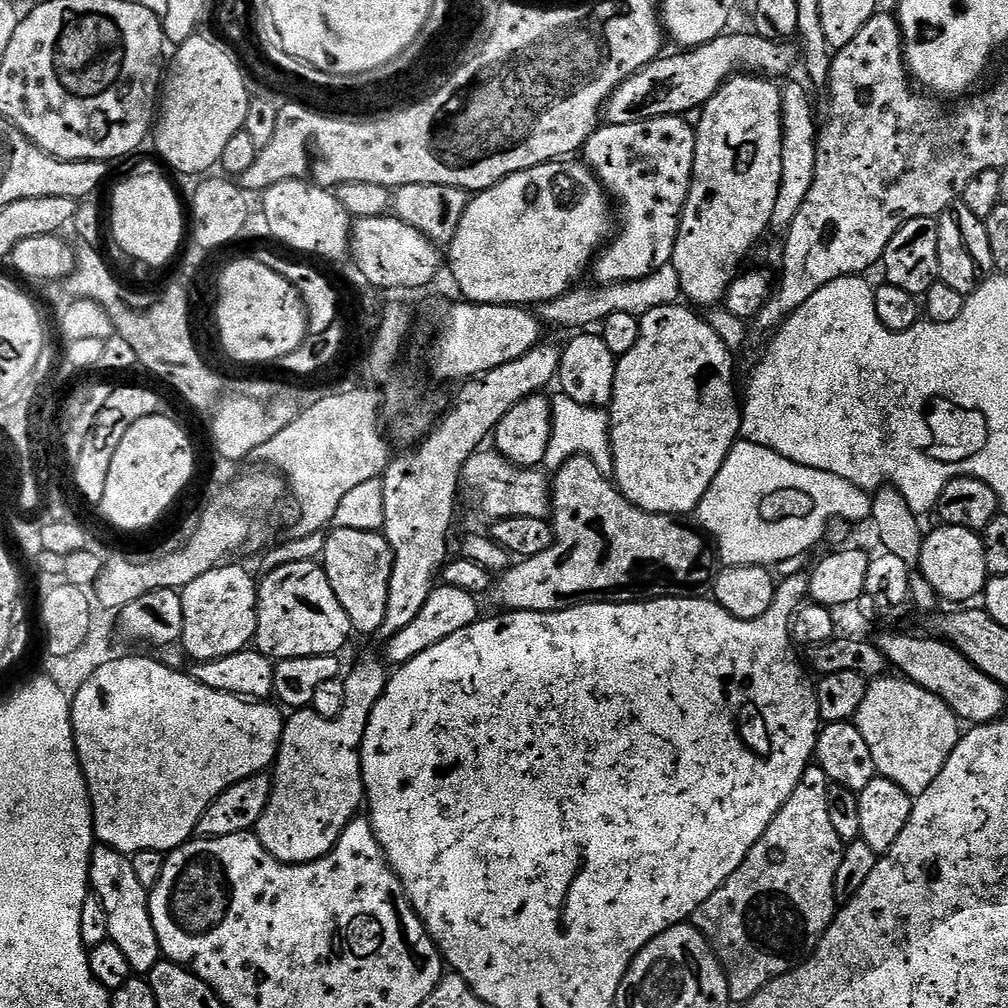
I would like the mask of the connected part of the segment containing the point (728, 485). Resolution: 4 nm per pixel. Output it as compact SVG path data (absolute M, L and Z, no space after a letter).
M740 438L724 459L722 470L718 470L710 490L706 490L694 516L695 519L700 519L699 527L707 533L710 540L712 535L711 543L714 548L716 543L725 565L773 566L772 564L792 560L795 556L810 551L827 534L828 524L834 523L835 520L849 520L850 523L856 524L859 520L867 521L871 514L872 496L858 486L846 482L846 478L838 478L838 474L790 462L790 458L782 458L782 454L778 454L772 448L758 446L754 442Z

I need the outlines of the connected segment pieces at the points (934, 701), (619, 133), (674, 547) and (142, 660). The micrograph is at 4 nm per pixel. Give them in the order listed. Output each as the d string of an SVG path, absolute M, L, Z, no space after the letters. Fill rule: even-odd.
M885 674L869 683L854 723L862 738L866 738L866 746L870 746L870 758L874 758L877 773L883 779L902 786L902 790L913 798L921 796L926 786L942 774L942 766L946 766L962 735L960 717L946 706L946 702L942 702L942 698L930 694L930 690L911 680L892 674Z
M659 116L658 118L650 118L649 120L643 120L642 122L626 122L625 124L605 123L603 126L597 128L594 134L590 134L590 138L585 142L582 149L583 163L587 164L589 170L591 170L593 174L600 179L601 184L604 186L604 191L608 193L609 197L614 201L615 207L618 209L618 234L611 237L611 243L609 243L607 247L597 255L590 269L591 275L596 275L595 283L597 285L603 286L606 284L634 282L640 278L646 278L650 274L654 274L662 266L672 263L674 242L678 238L680 219L682 218L684 207L686 206L686 198L690 194L690 186L692 185L695 149L696 130L684 116Z
M575 456L566 461L562 467L555 469L552 480L552 515L550 517L552 545L550 550L546 550L542 554L513 563L512 567L495 581L494 593L496 592L496 600L501 604L501 609L509 612L561 612L564 608L570 608L577 602L588 602L593 598L640 598L645 594L652 598L665 594L669 596L696 596L703 584L711 585L713 583L714 567L712 568L711 562L708 561L709 545L706 543L705 537L695 527L693 527L694 529L687 528L684 522L679 519L659 516L656 512L648 512L645 508L634 506L620 493L619 487L613 481L611 484L608 479L605 472L598 470L598 466L594 466L594 462L588 456Z
M124 656L108 662L106 666L102 666L90 679L75 689L74 695L70 700L72 706L72 733L76 739L76 753L80 756L80 769L84 771L84 781L88 784L88 797L92 800L92 826L94 829L94 836L99 843L110 846L114 850L123 852L125 854L135 854L138 852L163 852L165 854L173 852L176 848L181 848L187 844L189 840L193 839L198 822L202 818L202 814L206 814L206 810L214 801L216 801L226 790L230 790L230 786L234 786L238 782L242 782L251 776L258 776L267 773L269 769L275 765L276 753L280 750L280 739L284 733L285 717L280 716L281 709L272 702L253 702L243 696L235 696L229 692L214 690L211 683L205 682L203 684L200 680L195 680L192 676L187 676L184 672L175 672L172 668L167 668L164 664L159 664L156 660L151 660L148 656Z

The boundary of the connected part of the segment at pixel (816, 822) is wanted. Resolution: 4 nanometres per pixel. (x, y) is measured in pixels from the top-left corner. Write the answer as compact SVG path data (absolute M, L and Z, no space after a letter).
M809 766L804 771L803 778L798 782L794 794L790 794L786 806L782 806L782 810L778 810L774 822L770 822L766 834L762 834L762 838L758 838L754 850L750 850L750 854L746 854L746 862L742 862L742 866L738 866L738 870L734 870L732 877L717 892L710 894L710 898L706 898L706 902L691 918L691 923L695 924L696 929L708 939L712 953L720 959L720 964L724 968L724 977L728 979L728 999L733 1005L747 1005L748 1001L755 998L771 980L776 980L779 976L790 974L798 966L805 964L814 955L816 947L820 945L820 941L823 940L826 934L826 930L836 918L838 911L836 902L836 875L838 874L838 866L842 866L846 844L845 841L838 838L838 833L835 832L834 826L830 823L830 806L828 805L829 787L830 781L828 775L818 766Z

